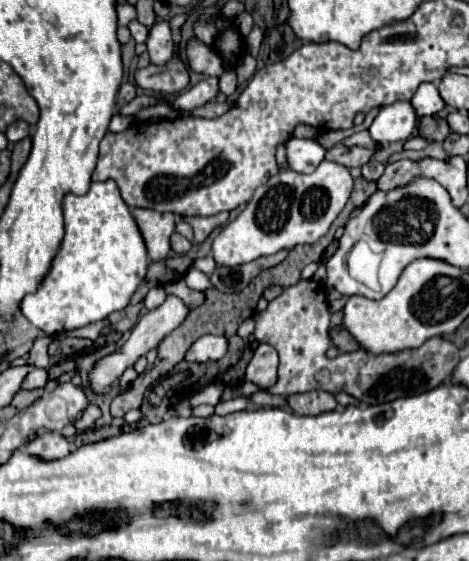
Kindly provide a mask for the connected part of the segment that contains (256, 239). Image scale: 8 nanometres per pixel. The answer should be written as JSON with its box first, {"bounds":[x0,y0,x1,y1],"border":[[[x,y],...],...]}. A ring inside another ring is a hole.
{"bounds":[213,160,353,266],"border":[[[323,160],[313,174],[283,170],[259,186],[247,208],[213,240],[213,258],[217,266],[239,266],[259,256],[275,254],[297,244],[311,244],[327,234],[353,190],[353,176],[343,164]]]}

